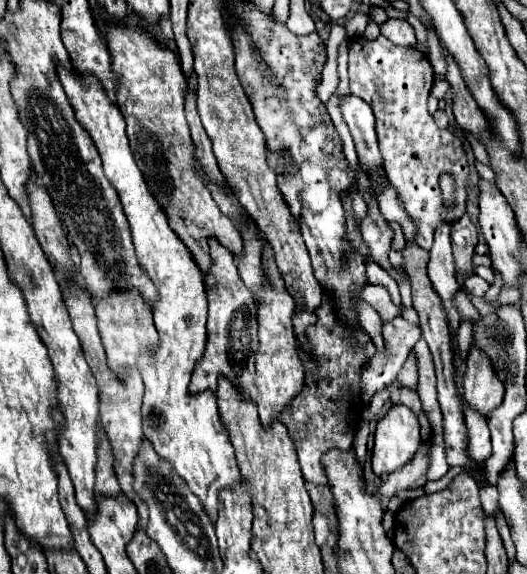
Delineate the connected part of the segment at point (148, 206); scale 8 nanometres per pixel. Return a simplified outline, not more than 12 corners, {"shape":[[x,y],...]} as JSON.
{"shape":[[59,67],[161,293],[145,437],[215,523],[241,475],[217,397],[187,389],[207,293],[91,79]]}

